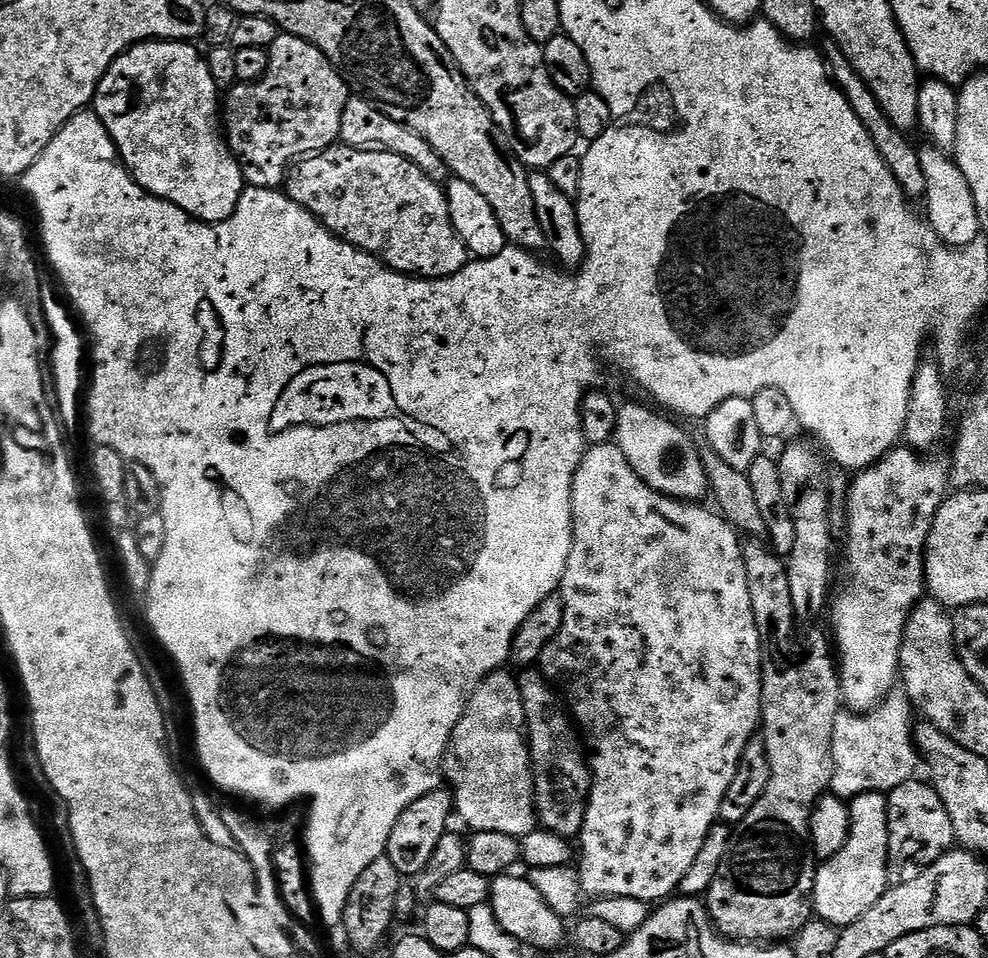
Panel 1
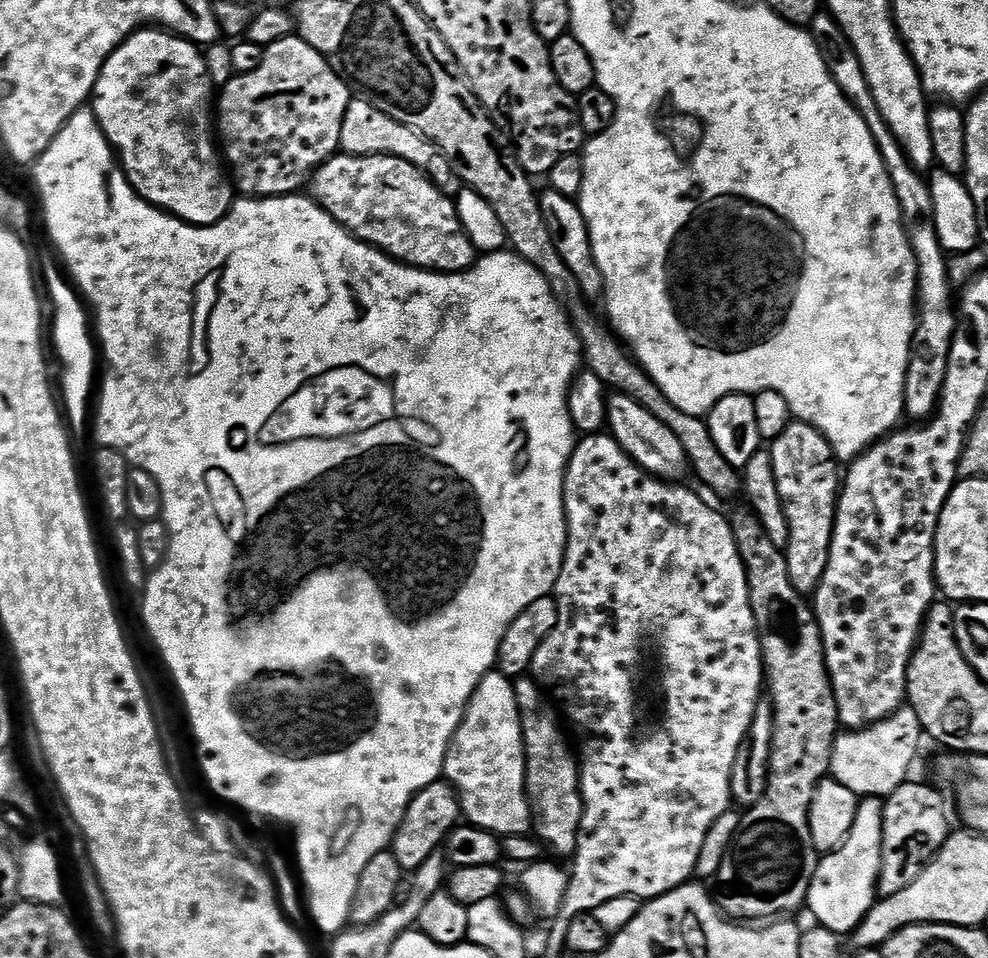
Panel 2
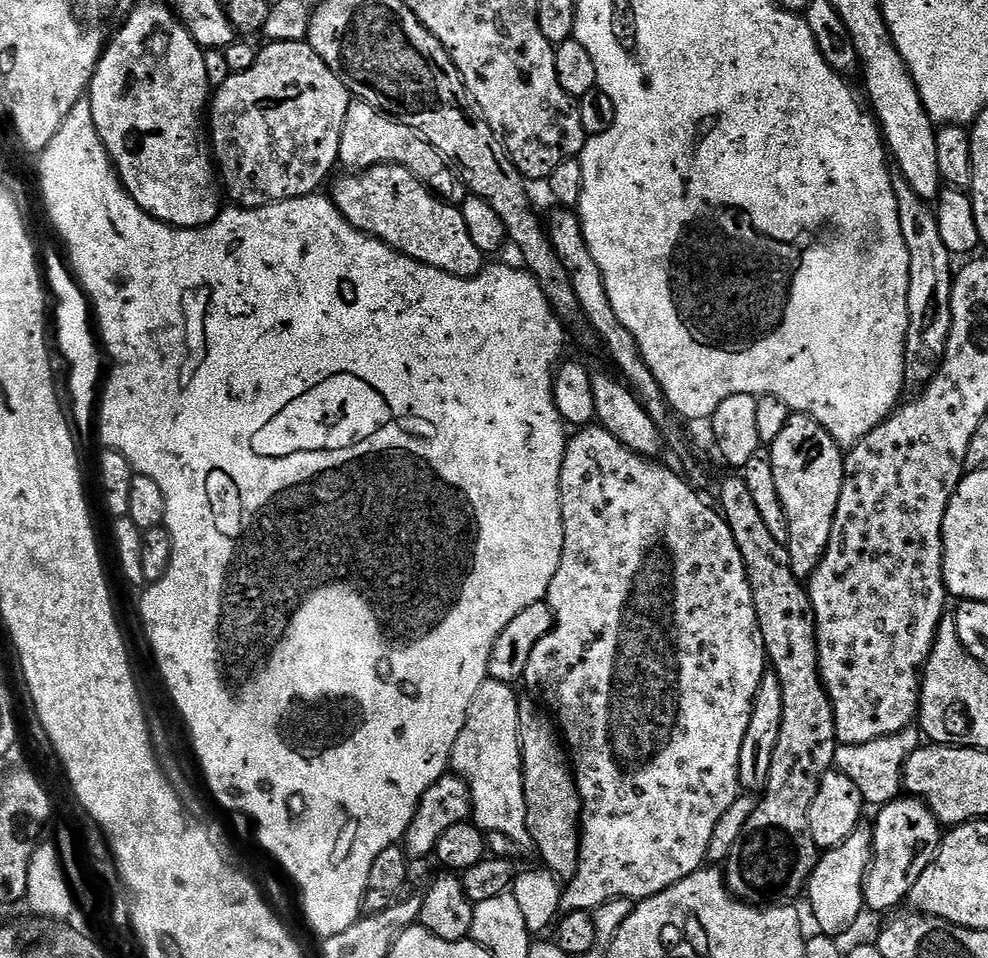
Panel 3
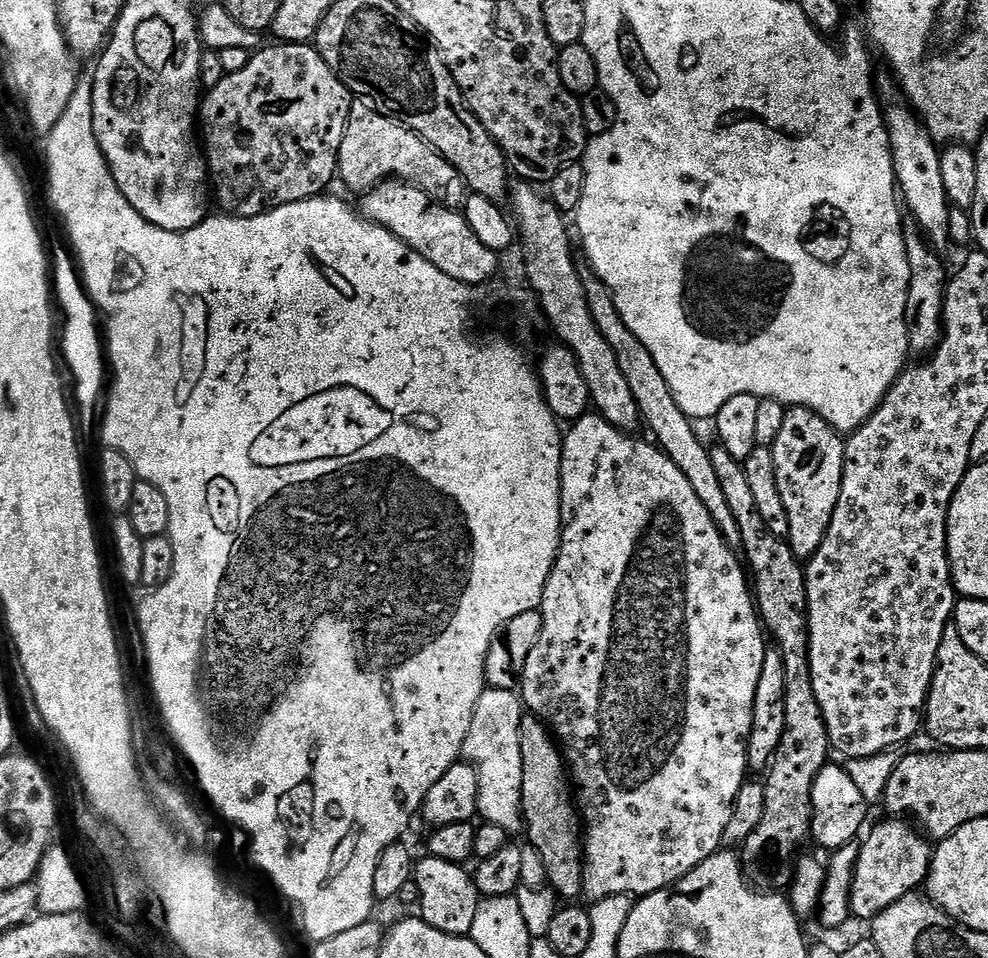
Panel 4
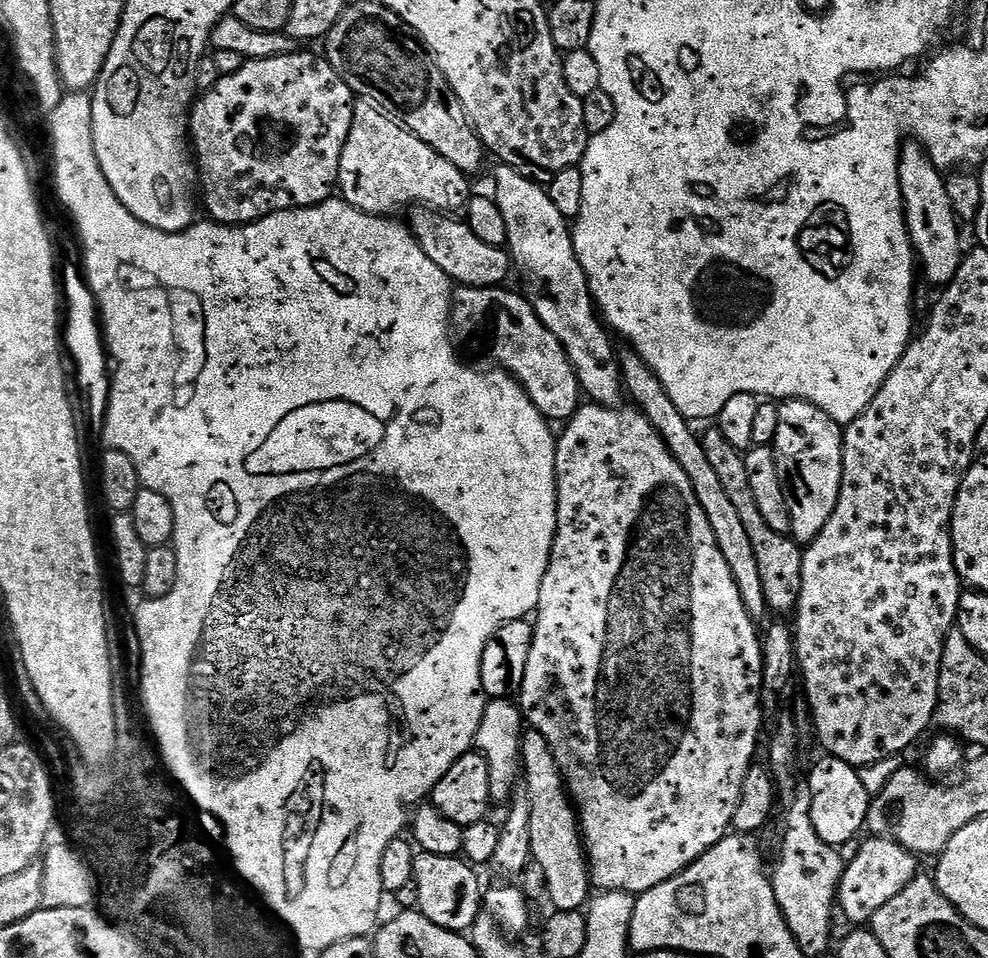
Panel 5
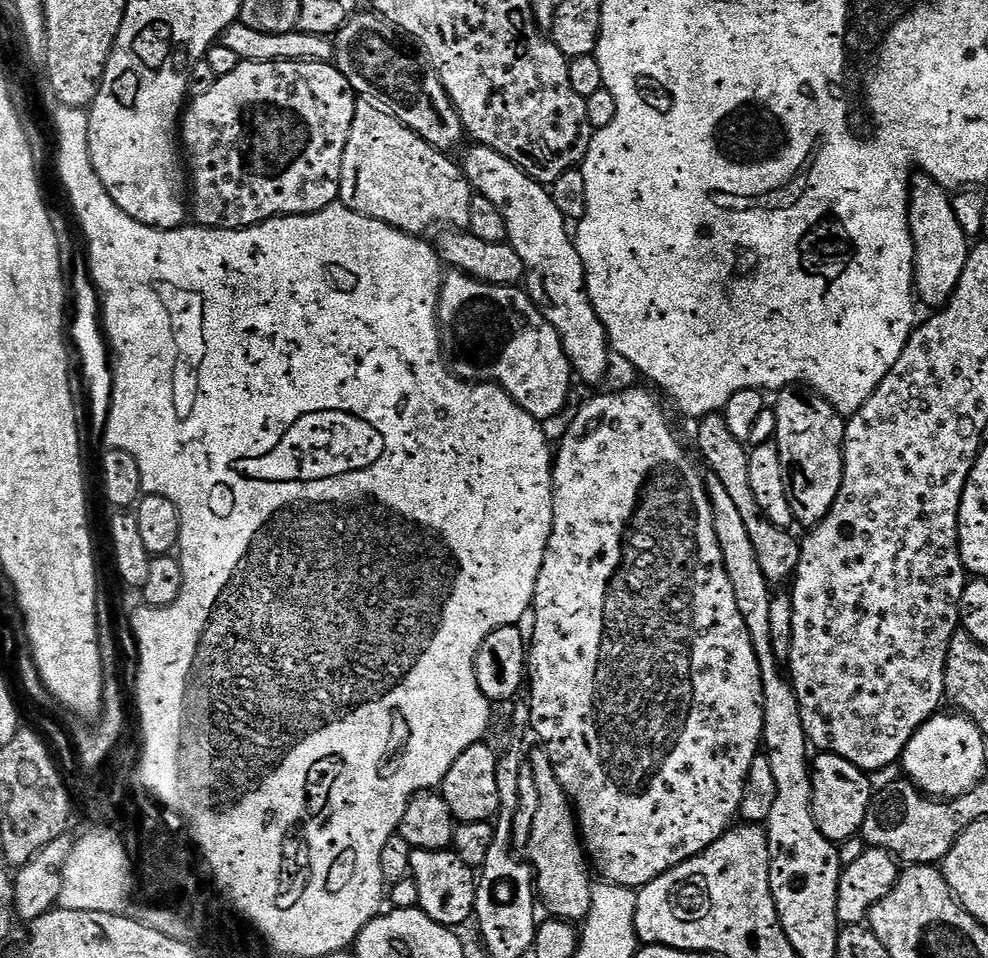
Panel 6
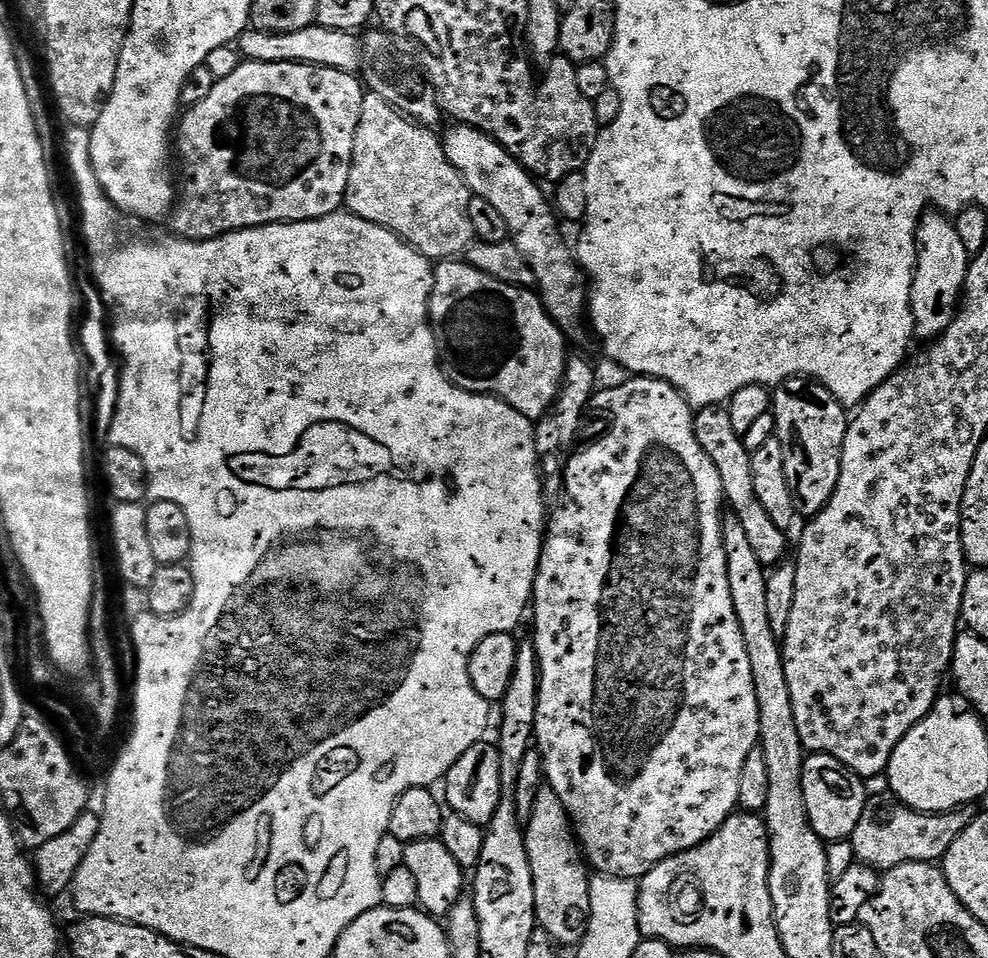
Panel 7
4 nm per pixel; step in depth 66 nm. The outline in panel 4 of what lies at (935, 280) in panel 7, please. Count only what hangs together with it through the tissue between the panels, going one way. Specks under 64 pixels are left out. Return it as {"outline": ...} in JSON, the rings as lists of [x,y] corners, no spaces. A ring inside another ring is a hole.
{"outline":[[[896,104],[884,113],[884,123],[888,125],[894,174],[899,195],[905,209],[918,222],[928,238],[929,244],[937,250],[949,247],[950,241],[950,203],[941,177],[939,161],[941,149],[937,141],[928,133],[923,119],[911,107]]]}

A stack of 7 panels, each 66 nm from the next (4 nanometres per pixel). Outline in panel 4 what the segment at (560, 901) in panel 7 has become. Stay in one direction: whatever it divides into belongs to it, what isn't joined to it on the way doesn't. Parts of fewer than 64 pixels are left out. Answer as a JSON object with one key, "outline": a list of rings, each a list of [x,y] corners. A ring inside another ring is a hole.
{"outline":[[[525,715],[520,723],[518,746],[522,746],[522,824],[528,828],[527,843],[538,850],[542,862],[546,866],[548,884],[560,896],[565,896],[565,901],[572,902],[584,890],[584,845],[582,843],[582,820],[578,815],[577,805],[574,803],[574,792],[570,787],[570,777],[562,755],[562,749],[554,739],[549,727],[535,716]]]}

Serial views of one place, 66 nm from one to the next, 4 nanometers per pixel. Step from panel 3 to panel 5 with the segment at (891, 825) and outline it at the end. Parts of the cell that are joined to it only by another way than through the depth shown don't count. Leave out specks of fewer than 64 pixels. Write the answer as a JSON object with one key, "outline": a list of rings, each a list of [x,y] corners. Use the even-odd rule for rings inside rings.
{"outline":[[[872,836],[856,852],[856,857],[847,861],[844,876],[840,880],[838,889],[838,908],[844,911],[846,919],[852,926],[864,926],[872,921],[874,914],[895,898],[902,894],[906,886],[918,874],[918,858],[910,850],[906,850],[896,840],[889,840],[886,836]]]}

